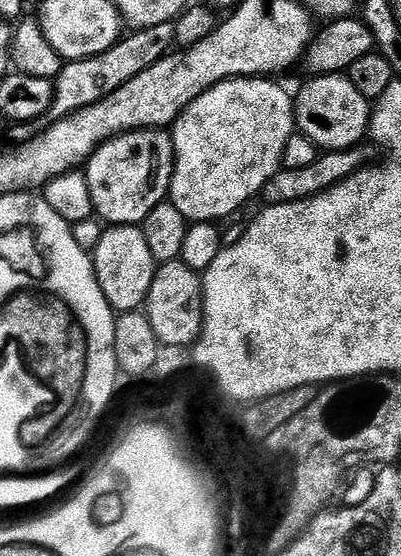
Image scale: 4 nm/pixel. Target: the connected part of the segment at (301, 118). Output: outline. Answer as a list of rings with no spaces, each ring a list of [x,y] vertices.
[[[338,74],[336,76],[313,76],[309,78],[309,81],[301,88],[301,93],[296,93],[295,96],[295,124],[296,127],[303,133],[307,138],[311,138],[311,142],[317,145],[318,149],[321,150],[332,150],[338,152],[344,148],[355,148],[358,147],[362,142],[361,139],[366,139],[369,130],[369,117],[371,115],[371,101],[367,98],[363,98],[363,94],[359,94],[359,90],[355,90],[355,86],[351,86],[348,75]]]

